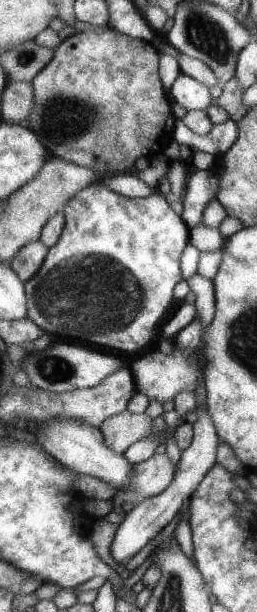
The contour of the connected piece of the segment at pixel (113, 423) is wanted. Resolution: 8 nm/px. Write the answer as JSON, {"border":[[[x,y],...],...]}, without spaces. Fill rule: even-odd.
{"border":[[[127,409],[109,416],[102,424],[107,446],[122,455],[134,442],[141,442],[145,436],[157,434],[151,422],[153,419],[143,414],[133,414]]]}

